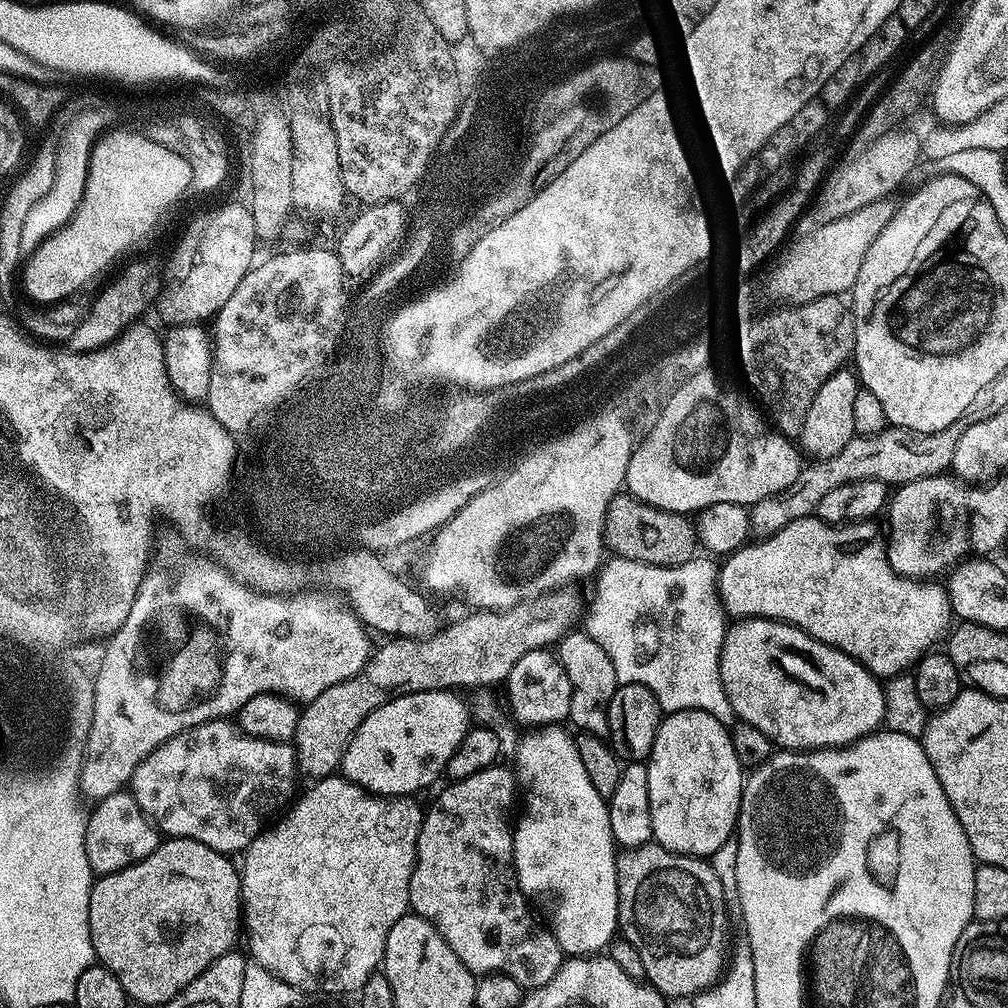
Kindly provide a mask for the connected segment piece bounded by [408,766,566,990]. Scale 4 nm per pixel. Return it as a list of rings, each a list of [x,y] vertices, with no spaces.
[[[500,767],[478,770],[478,774],[470,774],[470,778],[451,781],[447,785],[449,788],[442,789],[436,801],[426,808],[416,843],[408,906],[415,915],[430,921],[440,931],[450,950],[454,950],[477,977],[501,972],[503,976],[514,978],[521,988],[531,990],[546,986],[546,982],[558,974],[566,954],[558,946],[552,929],[542,926],[537,913],[530,907],[529,897],[518,886],[512,853],[514,824],[511,819],[508,821],[512,803],[516,800],[518,776],[511,767]]]

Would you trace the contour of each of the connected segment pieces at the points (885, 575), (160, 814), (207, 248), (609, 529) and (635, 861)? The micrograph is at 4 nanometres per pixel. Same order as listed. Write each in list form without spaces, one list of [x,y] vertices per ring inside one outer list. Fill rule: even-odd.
[[[813,514],[798,518],[798,522],[790,522],[790,526],[782,526],[782,530],[778,530],[773,536],[757,539],[755,541],[757,544],[755,542],[745,544],[743,548],[731,553],[718,568],[718,593],[725,613],[729,617],[736,616],[732,618],[780,620],[784,624],[794,624],[806,634],[810,634],[818,642],[829,644],[830,647],[842,650],[848,656],[853,656],[862,667],[868,669],[877,678],[891,678],[897,673],[903,673],[905,670],[911,669],[933,647],[931,644],[940,635],[943,637],[949,631],[950,625],[954,620],[952,603],[948,600],[947,591],[941,585],[940,588],[936,585],[939,583],[910,580],[906,576],[900,576],[892,569],[888,561],[885,537],[883,535],[876,536],[876,526],[872,522],[833,526],[824,523],[819,516]]]
[[[221,718],[188,728],[162,742],[162,746],[155,748],[136,767],[130,781],[130,791],[165,837],[190,838],[210,846],[210,850],[240,854],[250,846],[255,836],[264,831],[277,813],[293,803],[297,795],[296,776],[298,761],[291,743],[279,744],[251,736],[240,728],[239,723]]]
[[[220,204],[199,235],[202,238],[201,251],[191,256],[189,264],[192,265],[185,270],[180,284],[165,283],[154,305],[155,311],[160,311],[161,318],[165,320],[165,325],[203,325],[204,320],[211,321],[220,313],[222,306],[226,306],[230,294],[234,294],[238,282],[246,278],[257,259],[258,240],[252,237],[252,220],[249,220],[244,208],[226,208]]]
[[[621,494],[613,498],[608,508],[605,531],[607,547],[615,555],[643,564],[661,564],[664,568],[673,568],[690,562],[698,552],[696,525],[685,513],[667,512],[643,504],[631,494]]]
[[[649,842],[638,848],[621,851],[616,858],[618,882],[618,928],[623,939],[638,950],[645,963],[644,980],[661,997],[695,998],[716,984],[725,971],[724,939],[728,936],[728,904],[718,874],[707,859],[680,856],[660,844]]]

